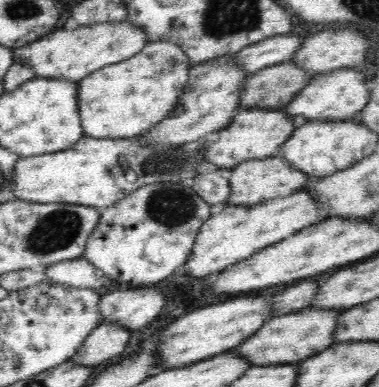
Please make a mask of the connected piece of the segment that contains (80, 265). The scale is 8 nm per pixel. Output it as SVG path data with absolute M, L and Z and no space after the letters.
M80 256L60 261L43 268L46 280L74 289L98 289L109 284L109 278Z

